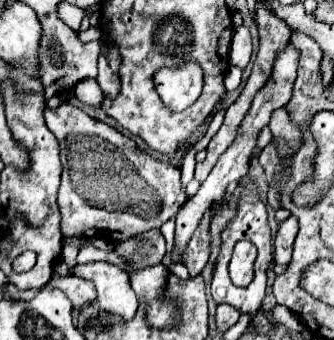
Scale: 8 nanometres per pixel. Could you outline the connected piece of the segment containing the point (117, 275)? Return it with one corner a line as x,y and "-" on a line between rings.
92,262
74,266
74,274
94,282
98,302
104,312
118,316
124,322
134,318
138,310
138,300
134,296
134,290
130,288
130,278
126,276
126,270
110,262

